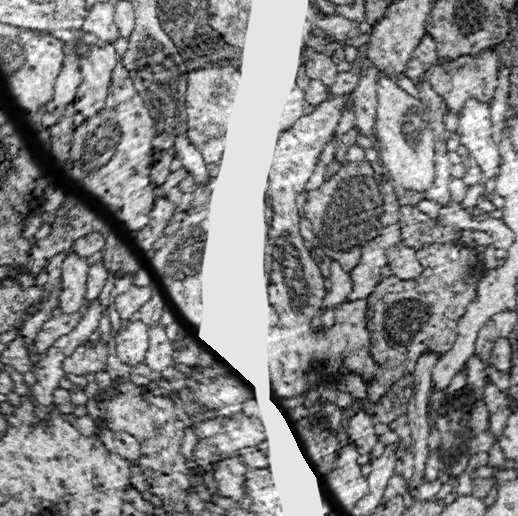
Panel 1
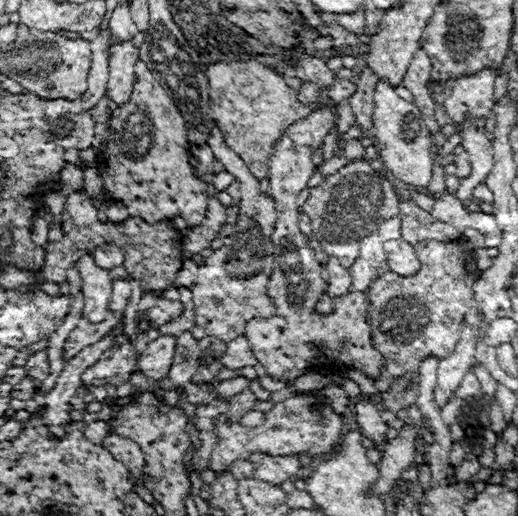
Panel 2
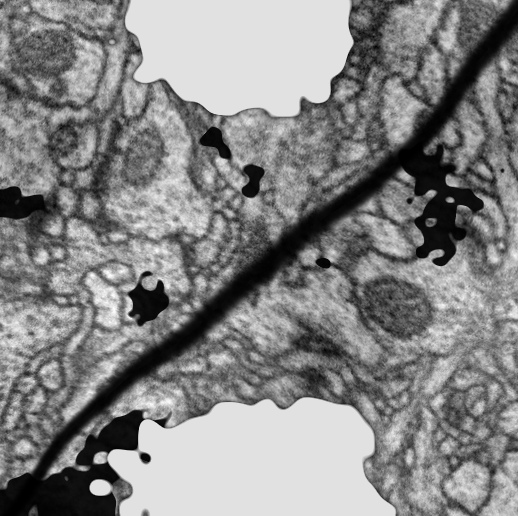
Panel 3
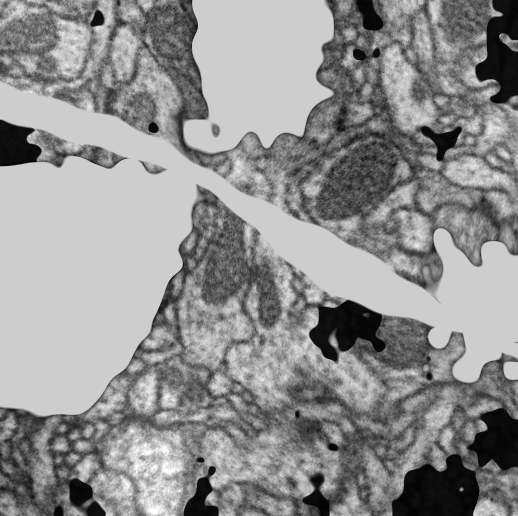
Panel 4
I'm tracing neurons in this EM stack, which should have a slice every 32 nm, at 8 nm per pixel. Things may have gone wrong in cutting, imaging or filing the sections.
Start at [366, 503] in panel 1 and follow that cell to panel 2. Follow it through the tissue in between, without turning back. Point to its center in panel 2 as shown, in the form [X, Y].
[401, 454]

